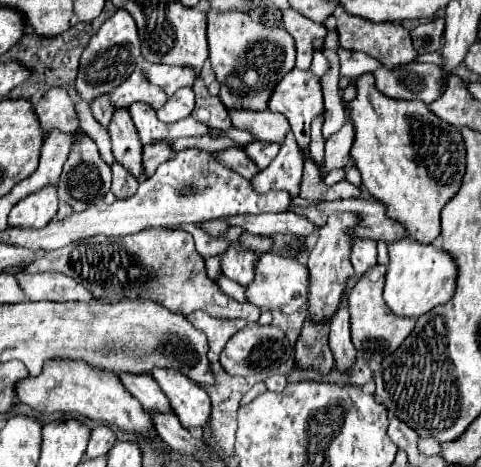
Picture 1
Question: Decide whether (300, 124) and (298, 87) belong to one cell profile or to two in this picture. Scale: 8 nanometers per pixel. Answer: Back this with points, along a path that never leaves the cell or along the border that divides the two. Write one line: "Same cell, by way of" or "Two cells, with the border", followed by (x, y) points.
Same cell, by way of (294, 106)

